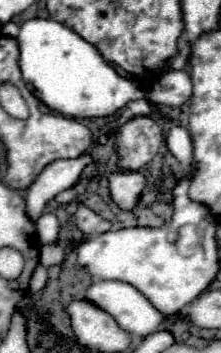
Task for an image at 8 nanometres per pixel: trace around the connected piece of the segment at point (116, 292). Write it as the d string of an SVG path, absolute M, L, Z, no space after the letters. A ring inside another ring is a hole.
M99 281L87 287L85 301L109 313L121 329L147 337L163 323L163 315L133 285L123 281Z

